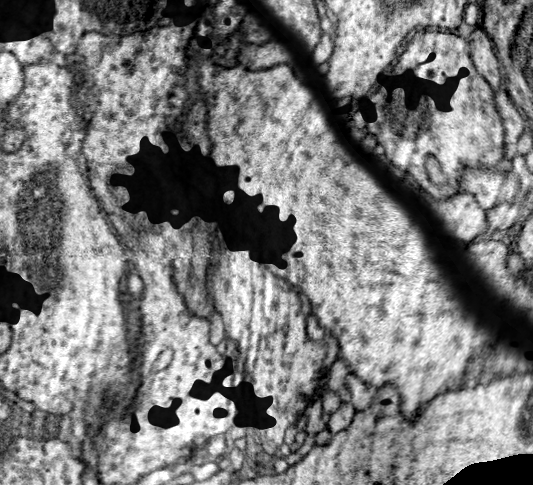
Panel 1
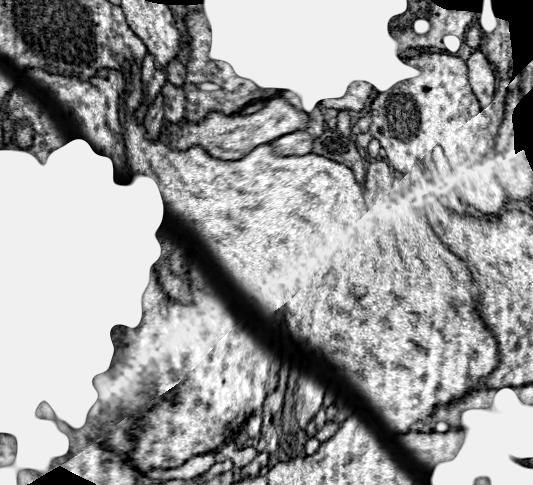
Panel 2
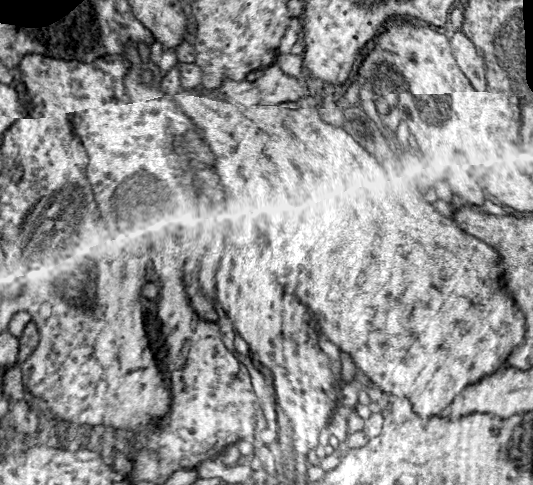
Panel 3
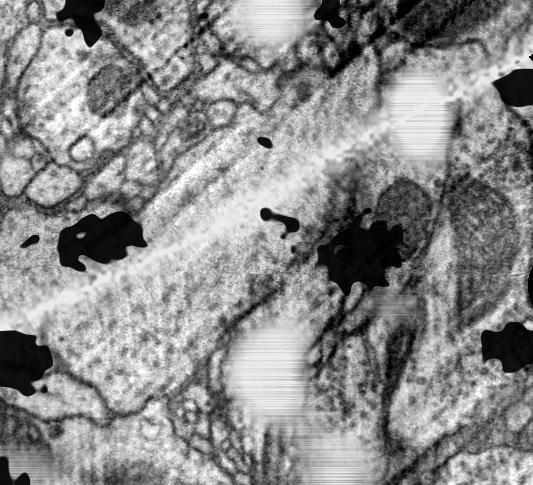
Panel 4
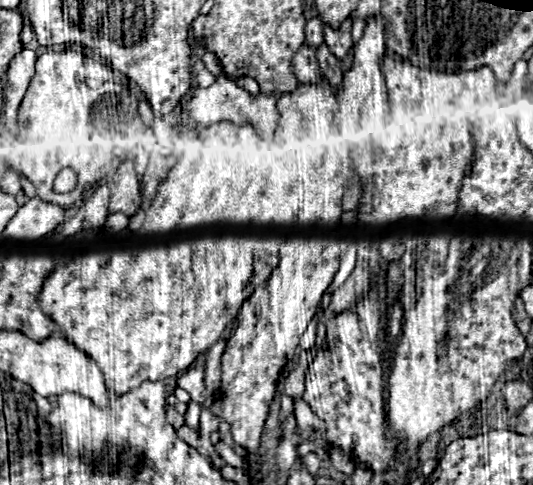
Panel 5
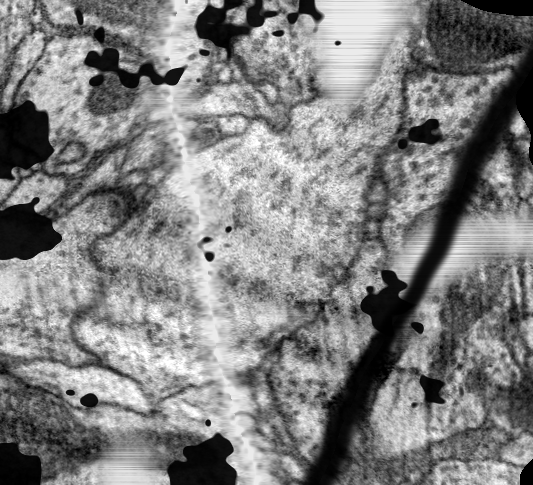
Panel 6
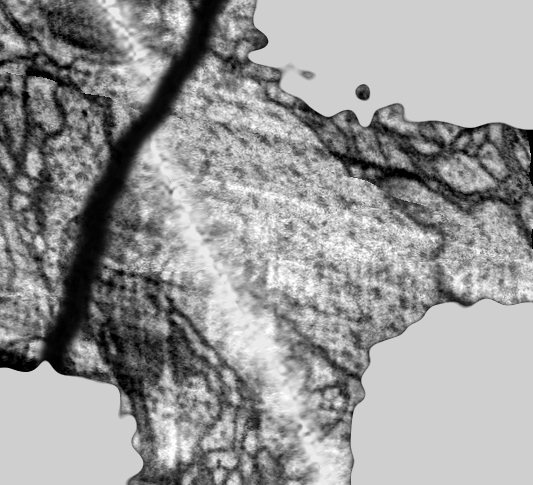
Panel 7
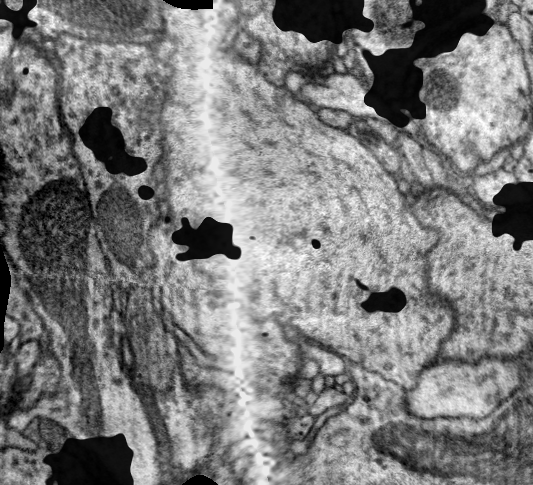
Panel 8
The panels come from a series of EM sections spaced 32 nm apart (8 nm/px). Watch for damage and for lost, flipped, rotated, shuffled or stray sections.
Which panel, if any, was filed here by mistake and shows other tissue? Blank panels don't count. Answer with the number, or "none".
none

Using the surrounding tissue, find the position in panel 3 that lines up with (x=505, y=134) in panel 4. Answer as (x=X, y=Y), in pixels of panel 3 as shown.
(x=25, y=143)

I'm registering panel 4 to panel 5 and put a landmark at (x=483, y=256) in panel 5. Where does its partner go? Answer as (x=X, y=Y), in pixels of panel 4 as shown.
(x=480, y=290)

